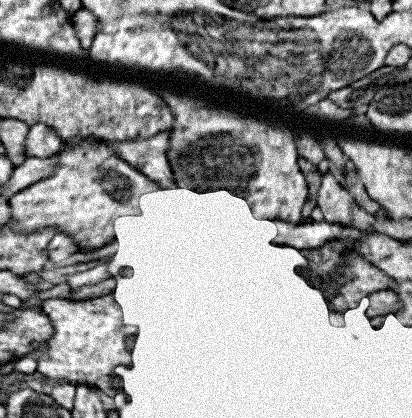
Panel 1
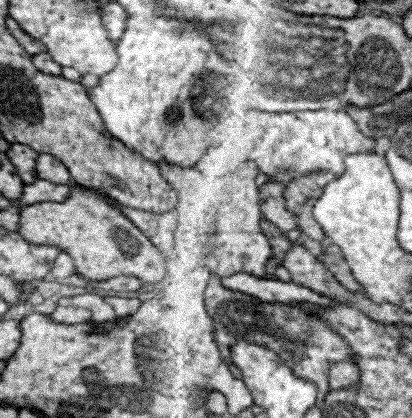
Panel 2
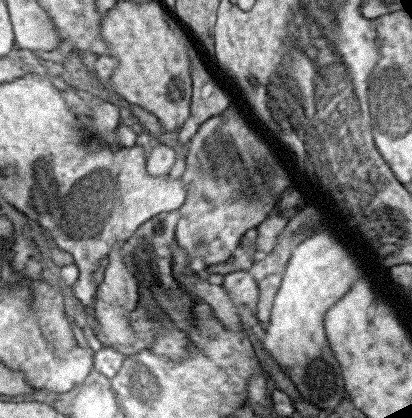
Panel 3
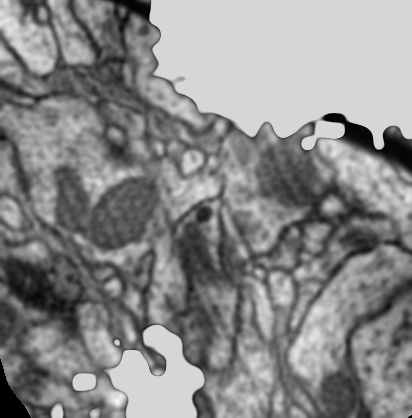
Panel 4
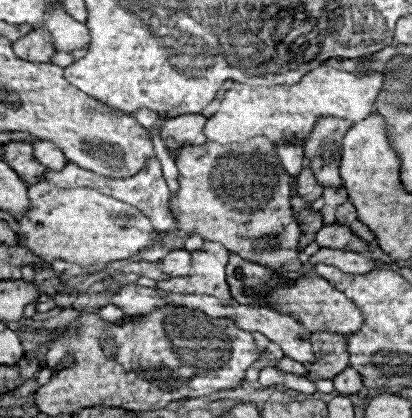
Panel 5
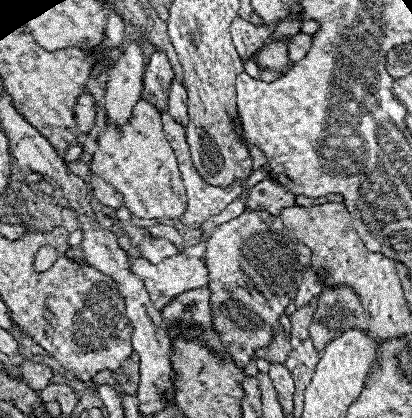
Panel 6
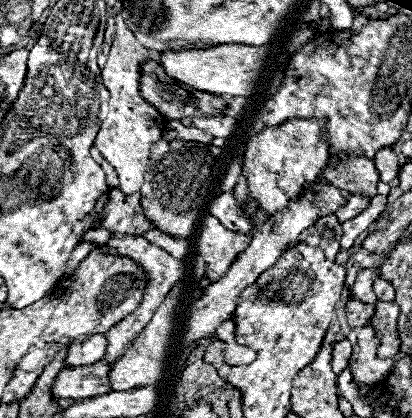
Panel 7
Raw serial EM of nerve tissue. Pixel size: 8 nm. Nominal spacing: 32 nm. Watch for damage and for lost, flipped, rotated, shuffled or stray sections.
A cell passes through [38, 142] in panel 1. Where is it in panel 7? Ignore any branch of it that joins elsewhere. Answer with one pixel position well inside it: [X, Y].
[84, 352]

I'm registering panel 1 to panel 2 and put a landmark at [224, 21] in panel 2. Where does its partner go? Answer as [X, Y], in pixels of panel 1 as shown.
[184, 11]

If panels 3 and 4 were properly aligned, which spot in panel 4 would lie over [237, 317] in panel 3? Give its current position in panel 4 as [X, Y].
[271, 323]

